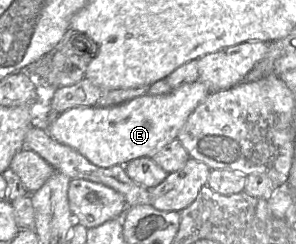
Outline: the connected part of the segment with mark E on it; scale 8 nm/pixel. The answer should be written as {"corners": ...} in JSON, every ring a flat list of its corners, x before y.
{"corners":[[200,80,184,84,164,95,143,95,125,103,106,107,78,106,58,114,46,126,48,134,59,143,70,146,99,167,126,165,129,161,152,157,153,154,178,137,190,114,210,94,209,89]]}

